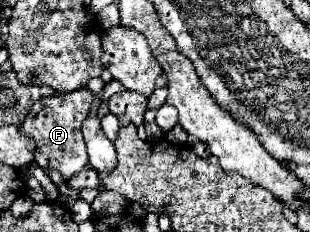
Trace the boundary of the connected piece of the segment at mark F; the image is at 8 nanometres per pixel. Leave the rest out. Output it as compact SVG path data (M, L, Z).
M80 87L70 93L54 93L42 97L30 107L24 123L20 125L20 133L36 143L34 163L46 175L50 175L50 171L58 171L64 177L64 181L68 181L86 167L88 151L80 127L82 121L88 117L90 105L92 105L92 91L88 87Z

